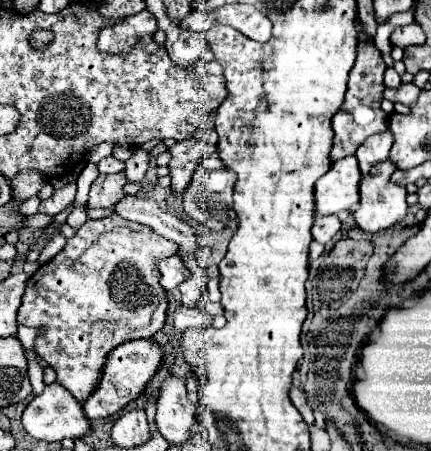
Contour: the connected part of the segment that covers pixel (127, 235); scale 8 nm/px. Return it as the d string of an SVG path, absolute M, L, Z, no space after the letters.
M110 214L102 220L86 220L84 226L68 240L66 248L54 256L48 264L40 266L34 276L26 282L26 292L18 312L18 324L22 326L44 326L46 332L36 340L36 352L54 368L58 382L78 400L86 400L100 384L104 362L108 354L130 340L152 338L162 330L166 322L166 290L160 286L158 260L170 258L178 252L178 246L156 234L152 228Z

